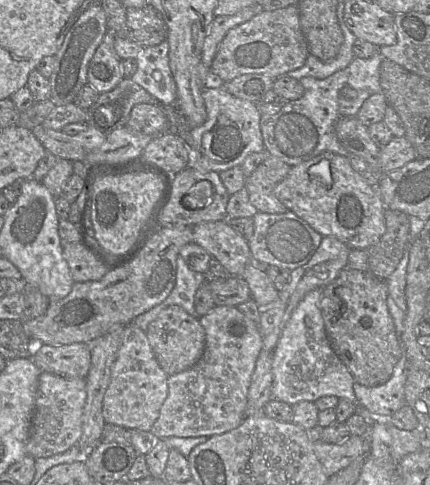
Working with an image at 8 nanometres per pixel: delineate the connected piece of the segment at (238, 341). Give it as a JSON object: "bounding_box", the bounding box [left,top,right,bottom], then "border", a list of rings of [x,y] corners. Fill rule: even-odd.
{"bounding_box":[150,306,262,439],"border":[[[215,306],[199,322],[205,331],[203,354],[189,369],[168,376],[167,398],[150,430],[159,439],[223,434],[245,418],[248,389],[262,350],[258,324],[234,306]]]}

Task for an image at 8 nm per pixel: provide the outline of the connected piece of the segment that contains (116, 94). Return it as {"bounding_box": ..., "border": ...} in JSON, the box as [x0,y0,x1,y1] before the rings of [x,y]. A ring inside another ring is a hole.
{"bounding_box":[85,77,158,134],"border":[[[125,77],[114,89],[99,94],[95,103],[86,110],[85,123],[108,134],[127,125],[130,112],[136,104],[158,106],[158,102],[157,98],[131,78]]]}

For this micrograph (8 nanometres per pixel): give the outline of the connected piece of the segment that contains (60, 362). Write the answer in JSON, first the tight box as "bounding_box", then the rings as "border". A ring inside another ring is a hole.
{"bounding_box":[28,343,91,379],"border":[[[87,343],[63,346],[44,344],[28,358],[41,372],[68,379],[86,379],[91,365],[91,350]]]}

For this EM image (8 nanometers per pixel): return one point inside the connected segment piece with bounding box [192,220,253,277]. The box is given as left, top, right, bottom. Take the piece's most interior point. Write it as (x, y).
(218, 238)

